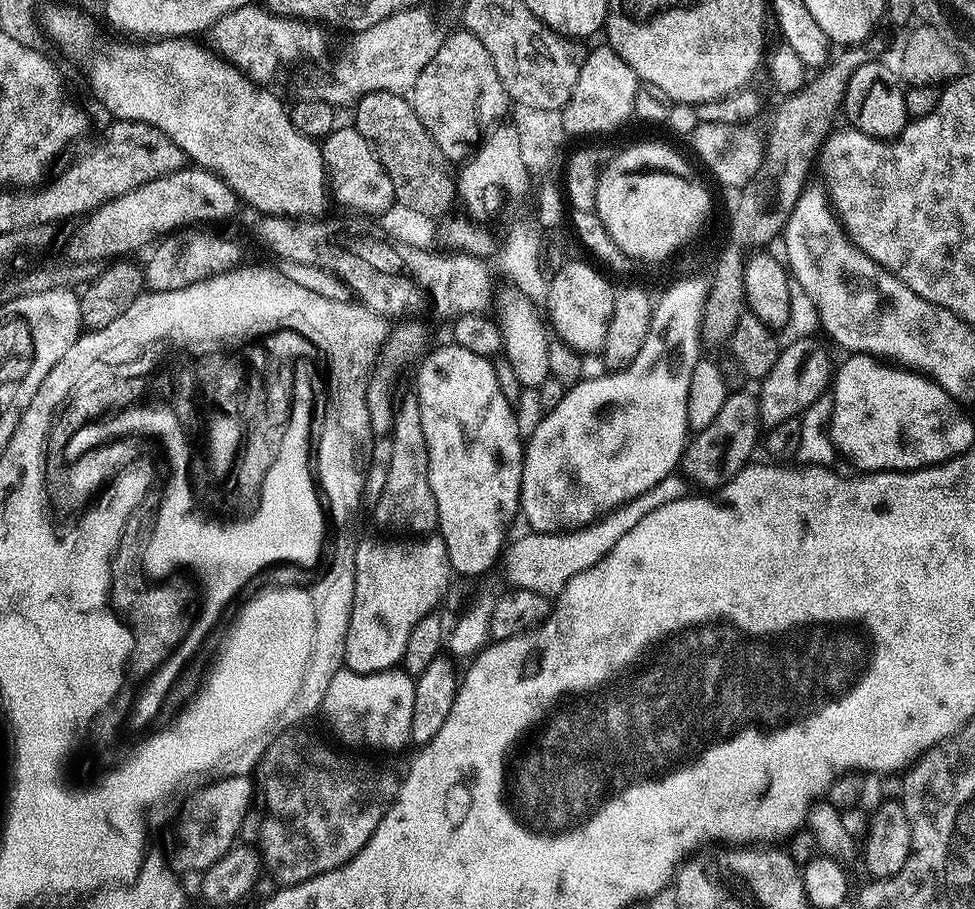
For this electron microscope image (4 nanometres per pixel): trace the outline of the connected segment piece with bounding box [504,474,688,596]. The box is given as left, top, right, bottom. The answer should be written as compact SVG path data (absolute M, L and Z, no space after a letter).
M673 474L658 482L658 486L651 487L638 498L608 512L602 519L584 528L572 529L568 533L526 532L526 535L513 543L511 541L504 554L508 560L506 576L512 584L510 586L540 595L552 596L559 593L575 574L598 563L646 514L652 513L660 505L681 500L687 495L686 486L687 481L681 475Z

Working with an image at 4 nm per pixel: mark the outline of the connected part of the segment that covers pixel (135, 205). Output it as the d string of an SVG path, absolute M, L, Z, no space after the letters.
M195 166L179 168L87 213L68 240L69 261L90 264L101 262L106 256L132 254L128 252L143 244L151 245L161 234L171 234L189 226L204 226L209 223L207 220L224 220L235 214L236 204L236 191L222 177Z

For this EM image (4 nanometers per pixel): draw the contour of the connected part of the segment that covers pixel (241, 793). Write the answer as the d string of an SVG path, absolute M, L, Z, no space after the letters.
M247 775L224 777L193 791L183 801L181 838L175 851L176 865L192 874L214 866L214 862L221 860L237 843L242 818L246 818L253 804L254 784Z

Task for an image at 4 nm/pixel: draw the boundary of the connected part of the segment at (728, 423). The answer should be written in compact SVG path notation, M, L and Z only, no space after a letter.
M748 390L733 391L726 398L722 410L718 410L714 422L710 422L706 430L695 433L689 439L682 457L683 475L692 484L702 484L706 487L703 489L715 490L737 476L745 464L753 459L752 451L758 448L761 436L760 405L757 397L753 393L751 396Z

